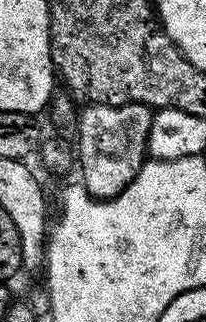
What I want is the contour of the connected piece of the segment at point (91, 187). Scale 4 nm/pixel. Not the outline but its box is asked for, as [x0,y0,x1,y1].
[75,101,153,200]

